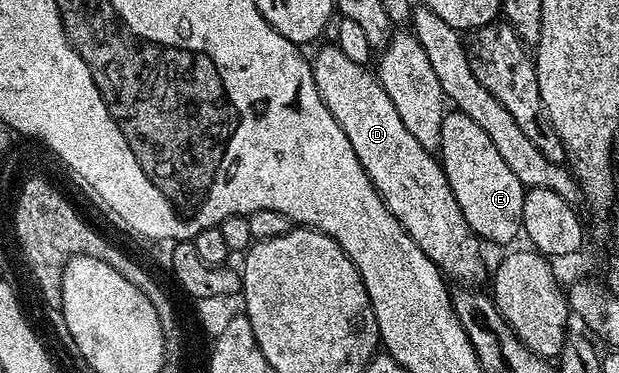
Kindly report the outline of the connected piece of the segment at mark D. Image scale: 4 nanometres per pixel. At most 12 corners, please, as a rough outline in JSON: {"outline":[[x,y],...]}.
{"outline":[[311,65],[387,208],[446,279],[481,284],[477,233],[440,161],[368,65]]}

